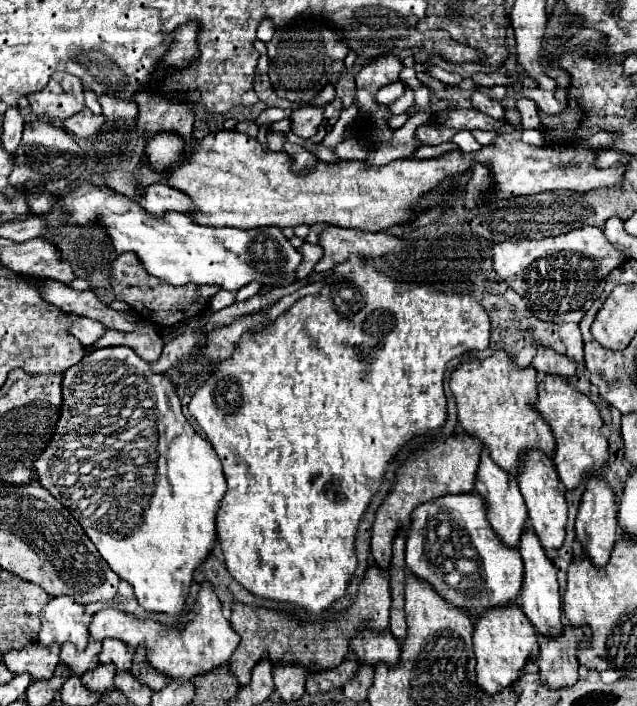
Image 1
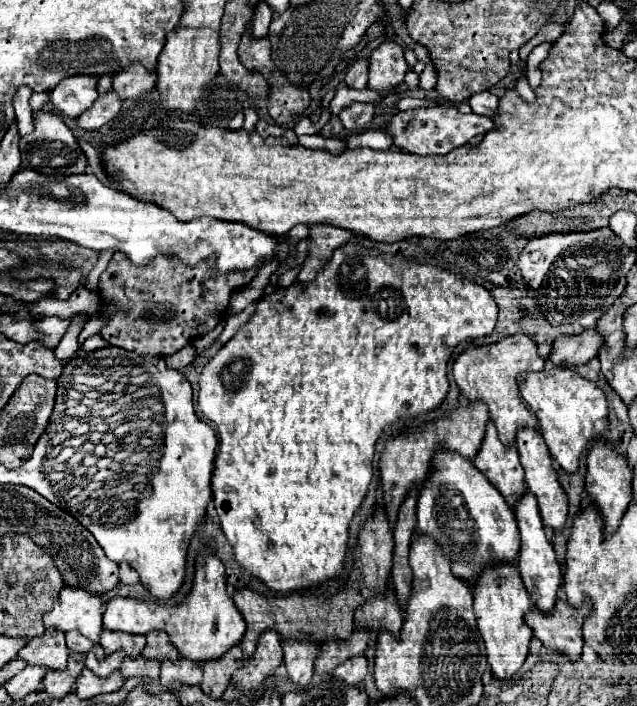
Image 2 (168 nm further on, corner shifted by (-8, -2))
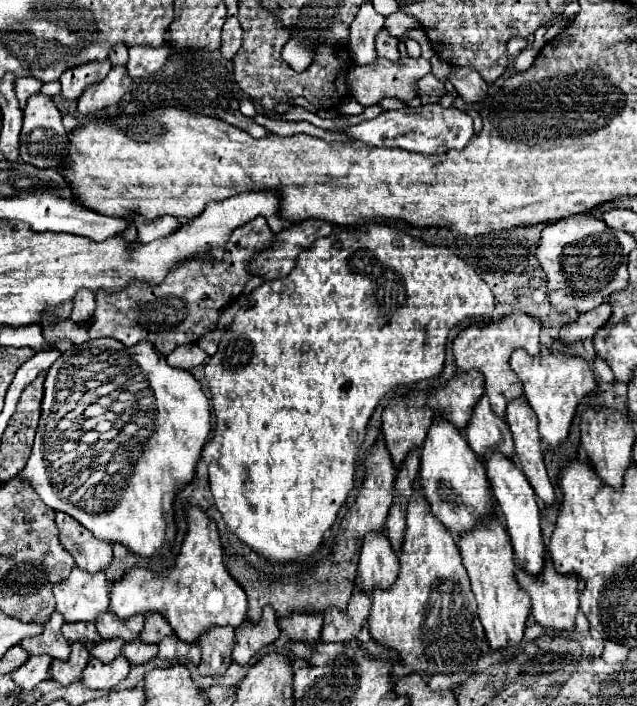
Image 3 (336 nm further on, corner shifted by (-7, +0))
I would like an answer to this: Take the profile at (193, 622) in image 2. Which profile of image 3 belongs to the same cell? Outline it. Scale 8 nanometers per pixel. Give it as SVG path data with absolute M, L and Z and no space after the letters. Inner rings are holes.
M199 508L187 510L189 530L181 544L175 566L165 574L153 574L149 570L133 568L111 588L111 606L109 610L127 620L135 614L157 612L163 614L173 628L173 632L183 642L197 642L213 626L241 626L247 618L247 596L233 582L225 564L223 548L215 522L203 514Z

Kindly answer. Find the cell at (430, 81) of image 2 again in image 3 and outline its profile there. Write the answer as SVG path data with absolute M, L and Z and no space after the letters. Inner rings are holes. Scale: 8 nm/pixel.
M377 58L369 66L351 66L347 72L349 94L363 106L373 106L387 96L397 96L401 100L413 100L417 96L417 82L431 72L431 64L425 58L405 58L397 64L385 62L385 58Z

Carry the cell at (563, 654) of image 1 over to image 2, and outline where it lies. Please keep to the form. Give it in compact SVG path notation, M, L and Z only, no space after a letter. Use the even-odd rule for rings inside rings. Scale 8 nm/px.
M558 598L558 604L554 606L554 612L550 612L550 616L542 616L538 608L532 608L526 614L526 624L546 648L560 650L574 662L580 658L582 652L582 624L590 610L590 600L586 600L582 608L574 608L566 600Z

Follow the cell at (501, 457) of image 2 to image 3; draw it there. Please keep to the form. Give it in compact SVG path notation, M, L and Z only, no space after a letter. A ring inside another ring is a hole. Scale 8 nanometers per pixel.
M483 396L483 400L477 404L477 410L473 412L473 422L469 422L469 430L465 430L467 442L471 450L485 460L487 450L501 450L503 456L513 458L515 444L511 438L511 430L505 420L497 418L493 414L489 400Z

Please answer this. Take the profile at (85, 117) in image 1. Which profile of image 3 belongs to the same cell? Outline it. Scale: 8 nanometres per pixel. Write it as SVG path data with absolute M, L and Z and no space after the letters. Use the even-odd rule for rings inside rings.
M123 66L111 68L111 72L107 74L105 80L101 80L97 86L91 86L89 90L85 90L85 94L79 98L77 110L83 116L89 116L89 114L109 108L123 98L129 84L131 84L131 78Z

